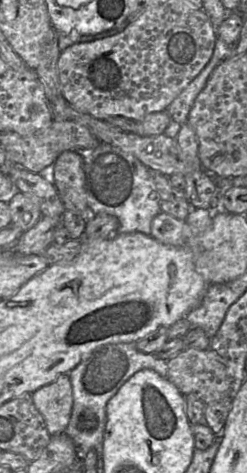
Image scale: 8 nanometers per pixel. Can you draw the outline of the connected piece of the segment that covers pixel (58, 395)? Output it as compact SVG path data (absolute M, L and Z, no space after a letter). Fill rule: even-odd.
M61 374L49 385L32 394L32 400L43 416L51 436L65 432L73 406L72 386L68 374Z

